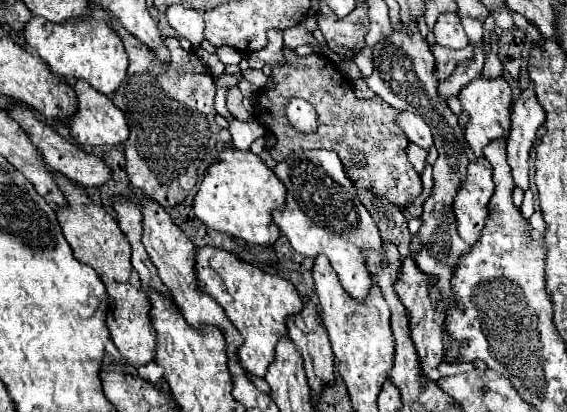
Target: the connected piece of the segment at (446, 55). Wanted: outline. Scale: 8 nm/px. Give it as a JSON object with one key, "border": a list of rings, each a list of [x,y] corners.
{"border":[[[433,44],[433,54],[435,54],[435,78],[437,82],[443,82],[455,70],[457,62],[473,56],[473,48],[467,46],[463,50],[449,50],[441,48],[439,44]]]}

